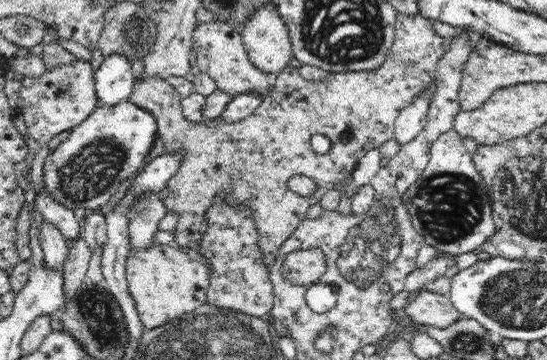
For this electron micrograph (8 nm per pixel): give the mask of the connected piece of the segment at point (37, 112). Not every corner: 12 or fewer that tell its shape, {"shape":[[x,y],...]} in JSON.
{"shape":[[91,63],[21,80],[28,136],[39,144],[98,106]]}

